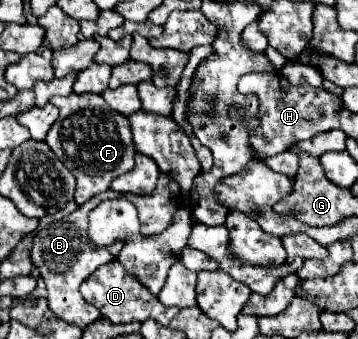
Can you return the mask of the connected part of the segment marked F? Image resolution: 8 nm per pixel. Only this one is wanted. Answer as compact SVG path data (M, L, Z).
M71 94L67 98L55 96L51 100L59 108L59 118L49 130L45 142L65 168L77 178L75 202L85 204L99 192L109 190L111 182L133 168L135 146L129 120L115 112L99 94Z

